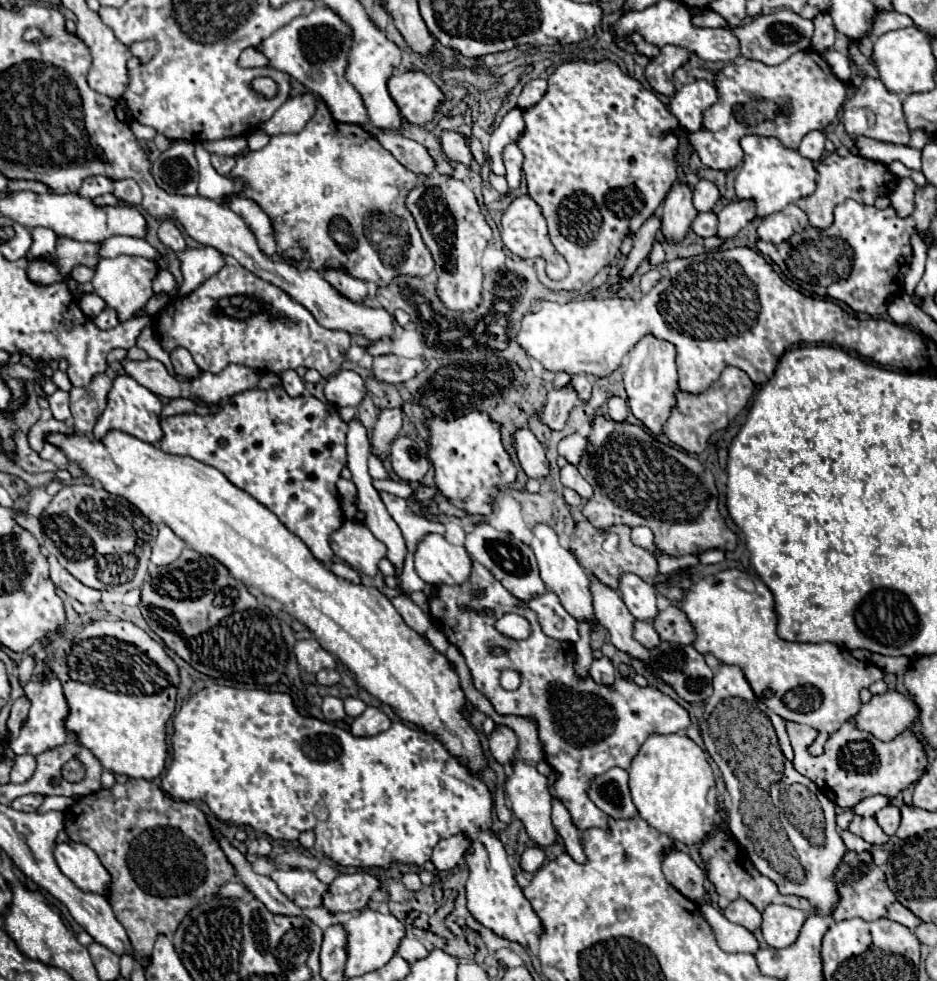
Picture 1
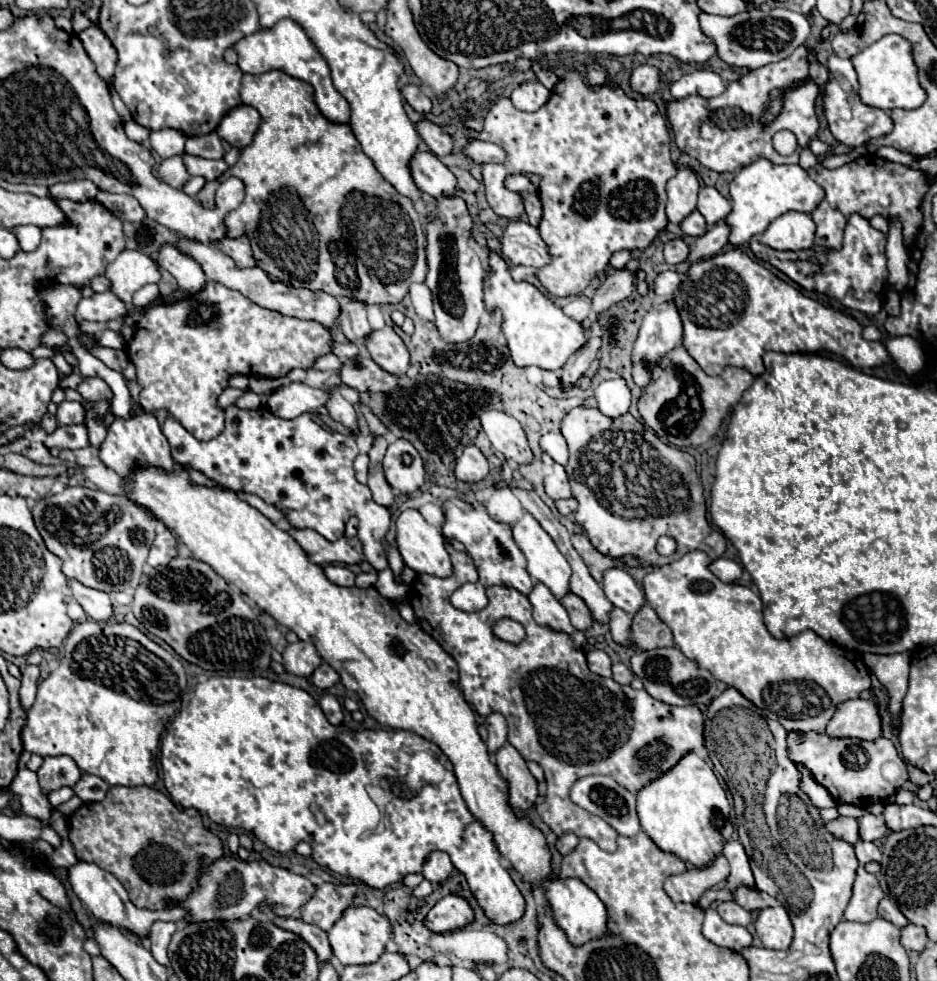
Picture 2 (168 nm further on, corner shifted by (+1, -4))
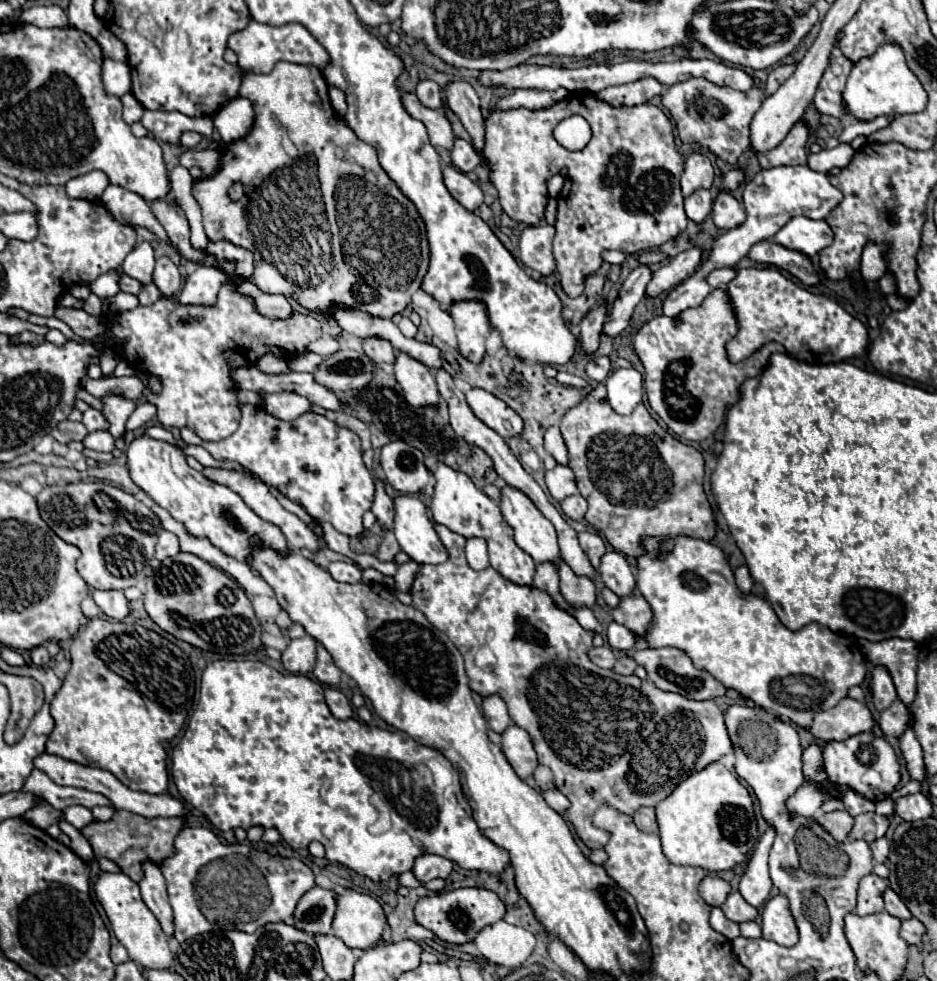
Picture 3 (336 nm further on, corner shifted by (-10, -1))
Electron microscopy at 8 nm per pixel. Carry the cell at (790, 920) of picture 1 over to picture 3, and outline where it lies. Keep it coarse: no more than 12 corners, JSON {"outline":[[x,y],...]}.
{"outline":[[785,895],[765,903],[763,939],[783,947],[799,941],[799,931]]}

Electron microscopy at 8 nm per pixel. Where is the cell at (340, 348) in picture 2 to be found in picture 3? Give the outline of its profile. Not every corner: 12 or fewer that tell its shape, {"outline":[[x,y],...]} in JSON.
{"outline":[[329,335],[311,343],[309,351],[331,357],[339,351],[339,341]]}

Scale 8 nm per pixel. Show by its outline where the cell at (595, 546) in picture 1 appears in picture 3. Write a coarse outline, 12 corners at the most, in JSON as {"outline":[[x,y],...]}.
{"outline":[[579,533],[579,543],[589,561],[599,569],[599,559],[607,553],[597,533]]}

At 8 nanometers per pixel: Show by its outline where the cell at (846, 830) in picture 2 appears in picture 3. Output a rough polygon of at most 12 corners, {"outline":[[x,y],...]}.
{"outline":[[847,811],[823,813],[817,821],[843,843],[855,819]]}

